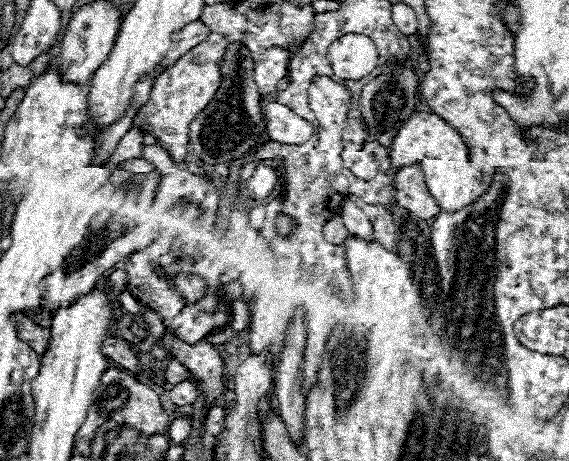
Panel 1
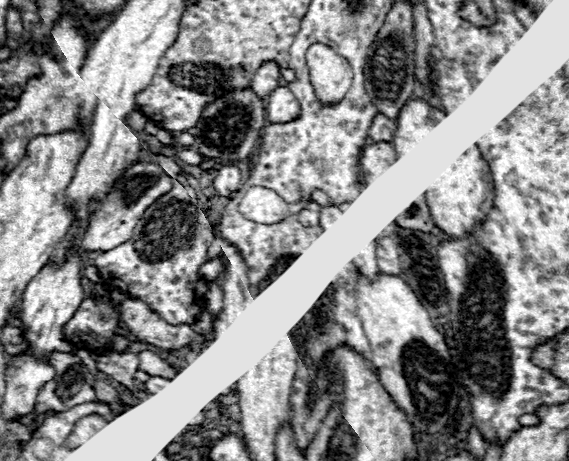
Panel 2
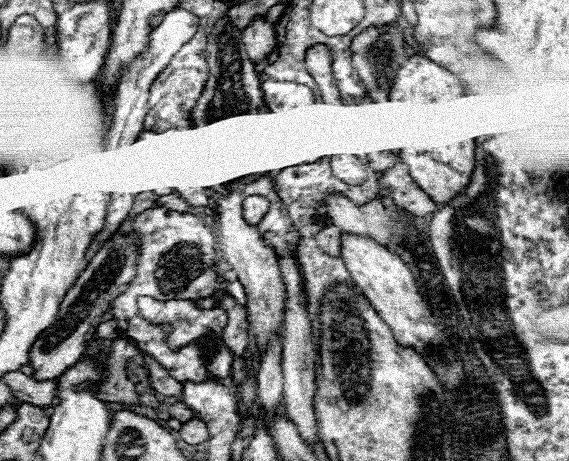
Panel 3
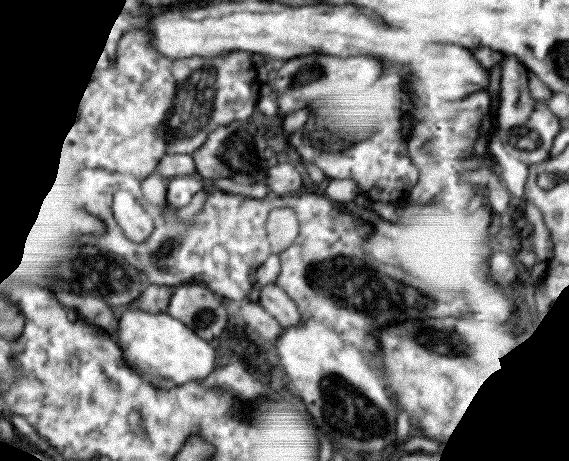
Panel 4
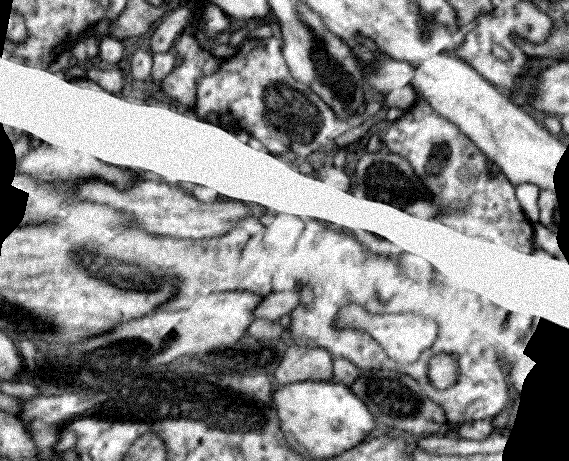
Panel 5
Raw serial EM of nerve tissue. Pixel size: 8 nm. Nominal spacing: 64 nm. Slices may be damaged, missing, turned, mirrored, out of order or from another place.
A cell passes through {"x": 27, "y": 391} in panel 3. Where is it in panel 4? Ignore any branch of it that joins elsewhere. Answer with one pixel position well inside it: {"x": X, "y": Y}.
{"x": 529, "y": 136}

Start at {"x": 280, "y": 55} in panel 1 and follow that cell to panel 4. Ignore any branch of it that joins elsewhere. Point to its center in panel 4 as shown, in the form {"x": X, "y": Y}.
{"x": 171, "y": 166}

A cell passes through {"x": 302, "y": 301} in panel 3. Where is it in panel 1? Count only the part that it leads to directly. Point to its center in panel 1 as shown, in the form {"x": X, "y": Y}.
{"x": 289, "y": 373}

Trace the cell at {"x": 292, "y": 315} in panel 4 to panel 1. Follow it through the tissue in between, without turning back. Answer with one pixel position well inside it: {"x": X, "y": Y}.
{"x": 354, "y": 219}

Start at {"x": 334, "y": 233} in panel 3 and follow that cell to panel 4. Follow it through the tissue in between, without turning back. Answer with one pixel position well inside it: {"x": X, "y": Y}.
{"x": 269, "y": 272}

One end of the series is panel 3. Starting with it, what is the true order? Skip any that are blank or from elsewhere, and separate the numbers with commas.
3, 1, 5, 2, 4

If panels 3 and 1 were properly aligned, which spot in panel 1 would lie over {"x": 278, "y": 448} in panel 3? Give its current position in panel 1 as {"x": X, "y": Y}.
{"x": 260, "y": 422}

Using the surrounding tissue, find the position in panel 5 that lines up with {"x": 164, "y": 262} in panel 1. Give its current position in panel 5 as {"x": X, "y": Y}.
{"x": 272, "y": 76}

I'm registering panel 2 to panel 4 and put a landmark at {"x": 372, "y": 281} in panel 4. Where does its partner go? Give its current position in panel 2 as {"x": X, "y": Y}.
{"x": 300, "y": 341}

